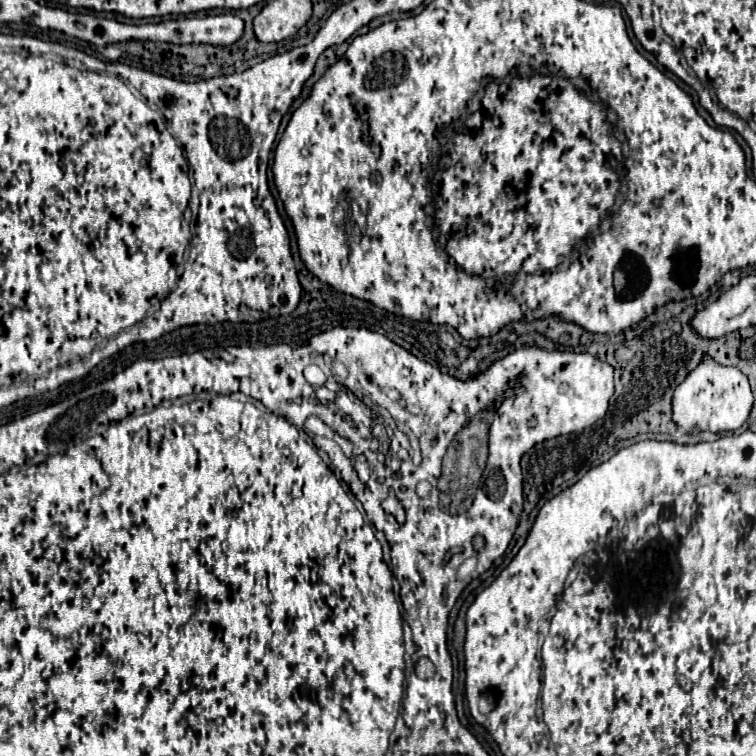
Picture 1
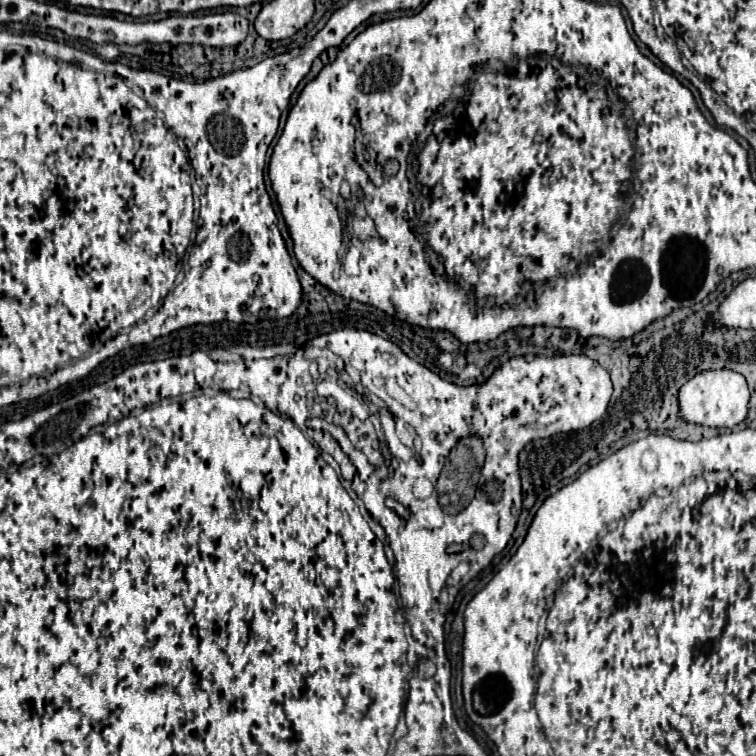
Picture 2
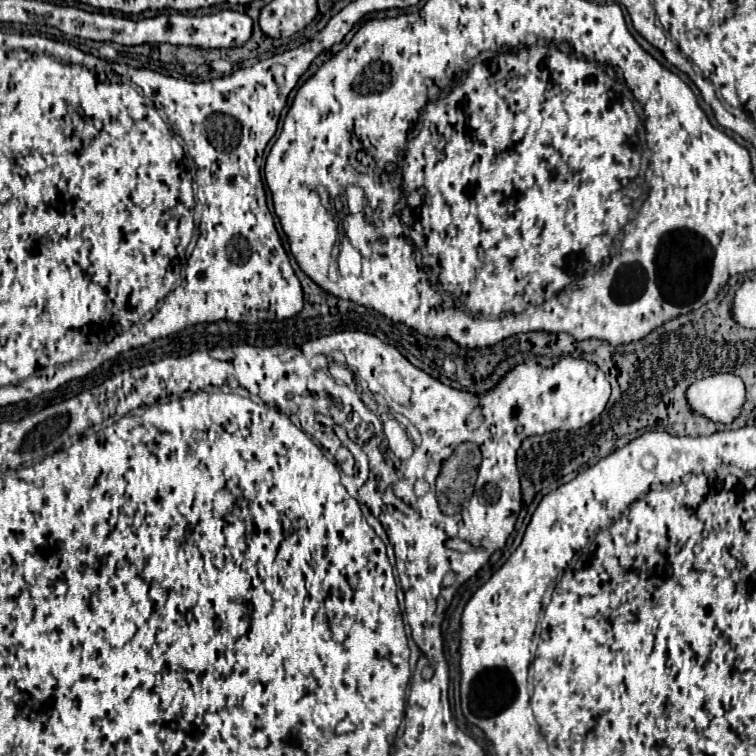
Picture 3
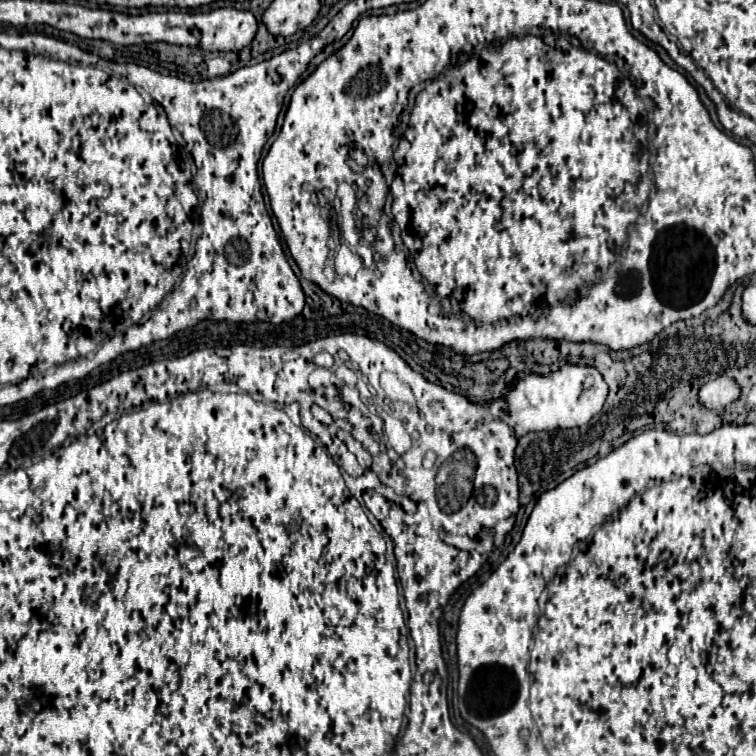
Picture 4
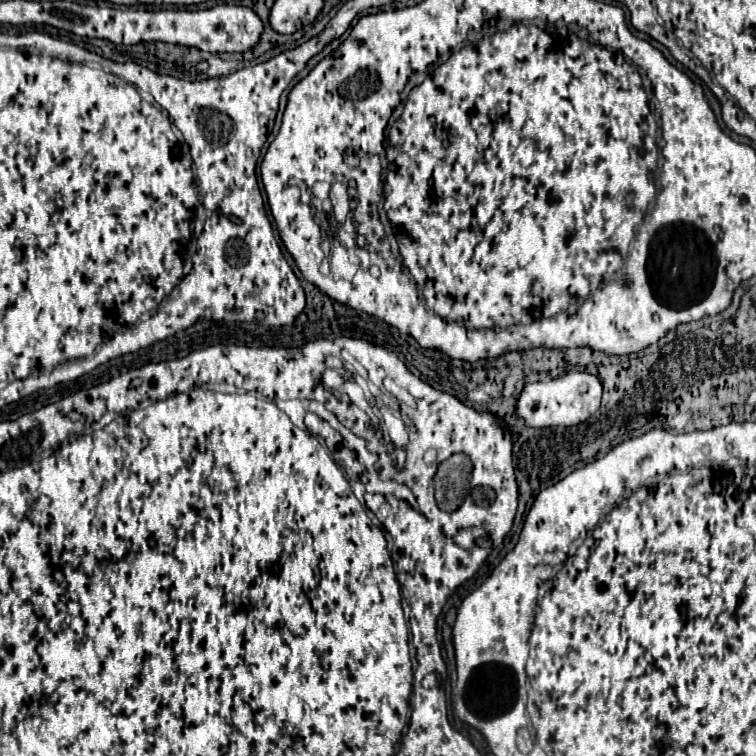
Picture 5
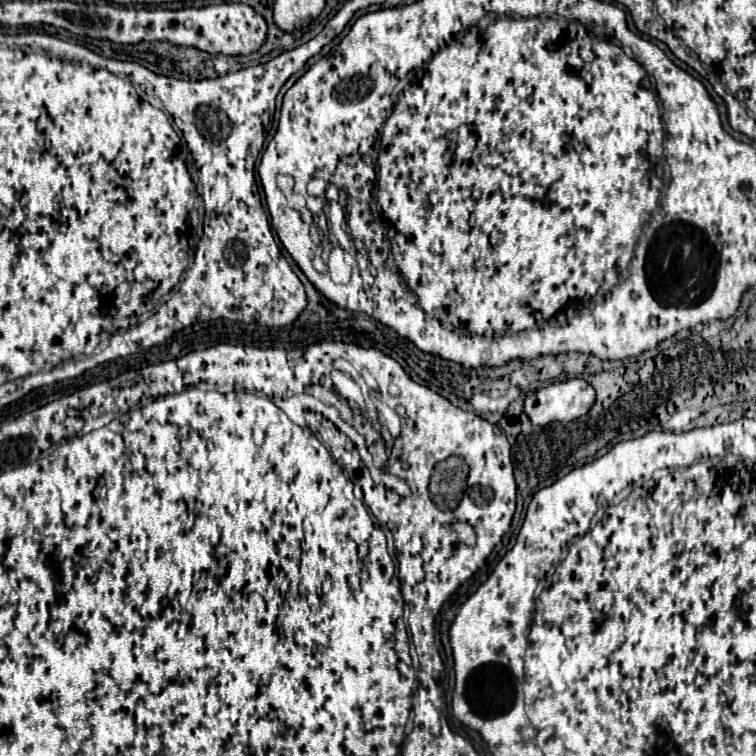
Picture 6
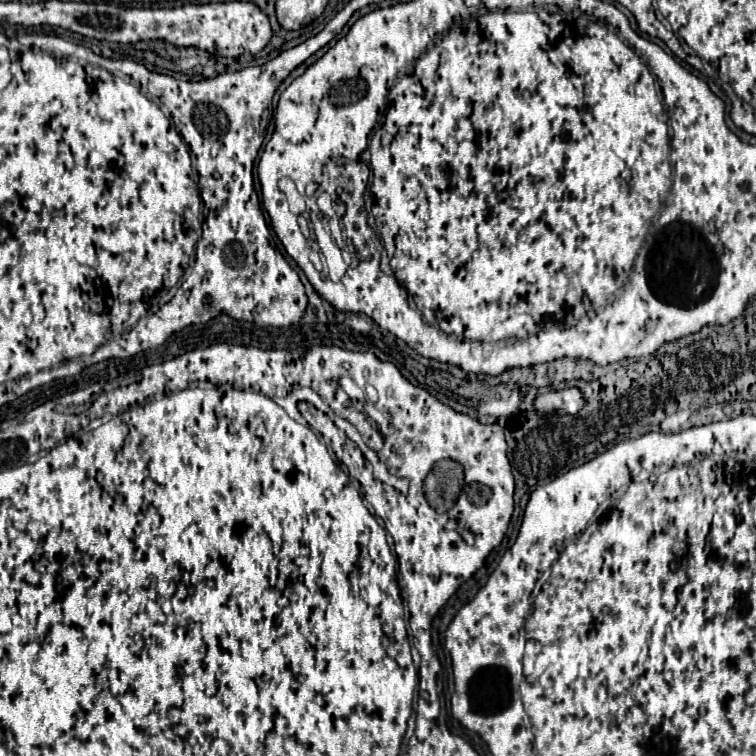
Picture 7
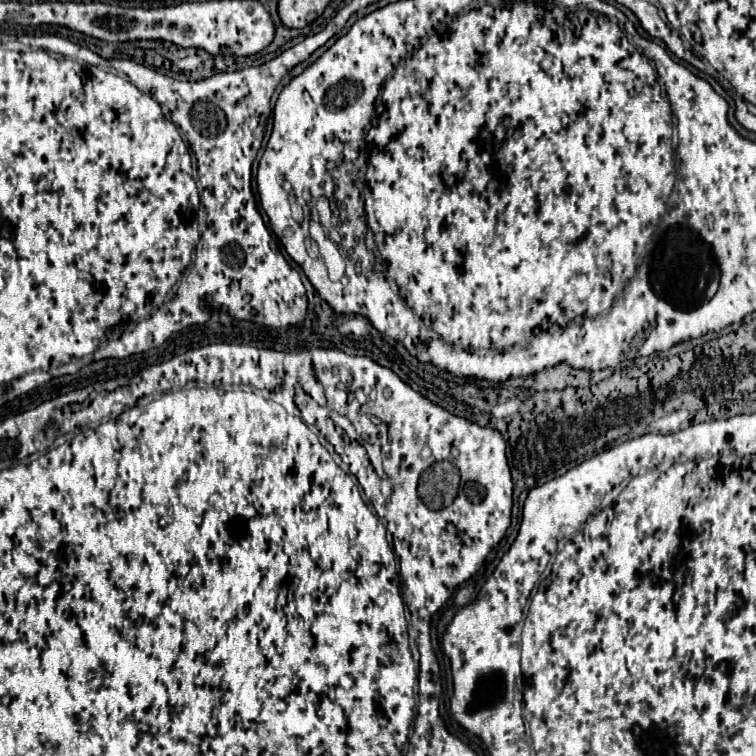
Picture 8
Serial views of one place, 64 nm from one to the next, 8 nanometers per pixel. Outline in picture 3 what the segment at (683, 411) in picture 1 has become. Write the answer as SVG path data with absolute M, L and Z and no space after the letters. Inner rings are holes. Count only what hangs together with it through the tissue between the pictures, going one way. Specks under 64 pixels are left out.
M714 374L698 380L686 390L686 396L696 414L722 424L736 420L746 402L744 382L734 374Z

